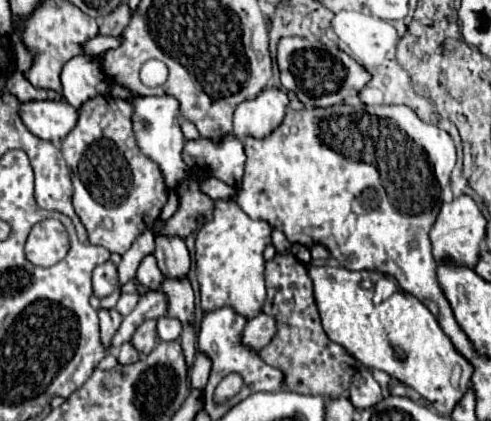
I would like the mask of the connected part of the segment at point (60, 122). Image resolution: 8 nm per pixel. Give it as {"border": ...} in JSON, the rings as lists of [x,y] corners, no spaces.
{"border":[[[26,101],[20,105],[20,117],[36,137],[60,143],[76,125],[78,111],[66,101]]]}

